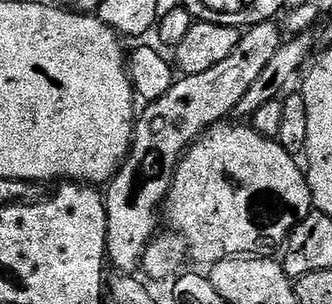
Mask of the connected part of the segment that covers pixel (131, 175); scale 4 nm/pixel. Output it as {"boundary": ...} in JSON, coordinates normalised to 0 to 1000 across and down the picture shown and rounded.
{"boundary":[[[840,76],[765,79],[726,115],[717,151],[657,217],[611,243],[545,247],[488,322],[431,345],[404,398],[398,487],[361,536],[361,556],[319,609],[319,855],[361,901],[425,891],[449,796],[473,773],[470,720],[485,720],[488,688],[518,622],[530,549],[557,500],[617,434],[684,398],[708,372],[717,336],[741,296],[789,247],[789,227],[837,178],[849,141]]]}

